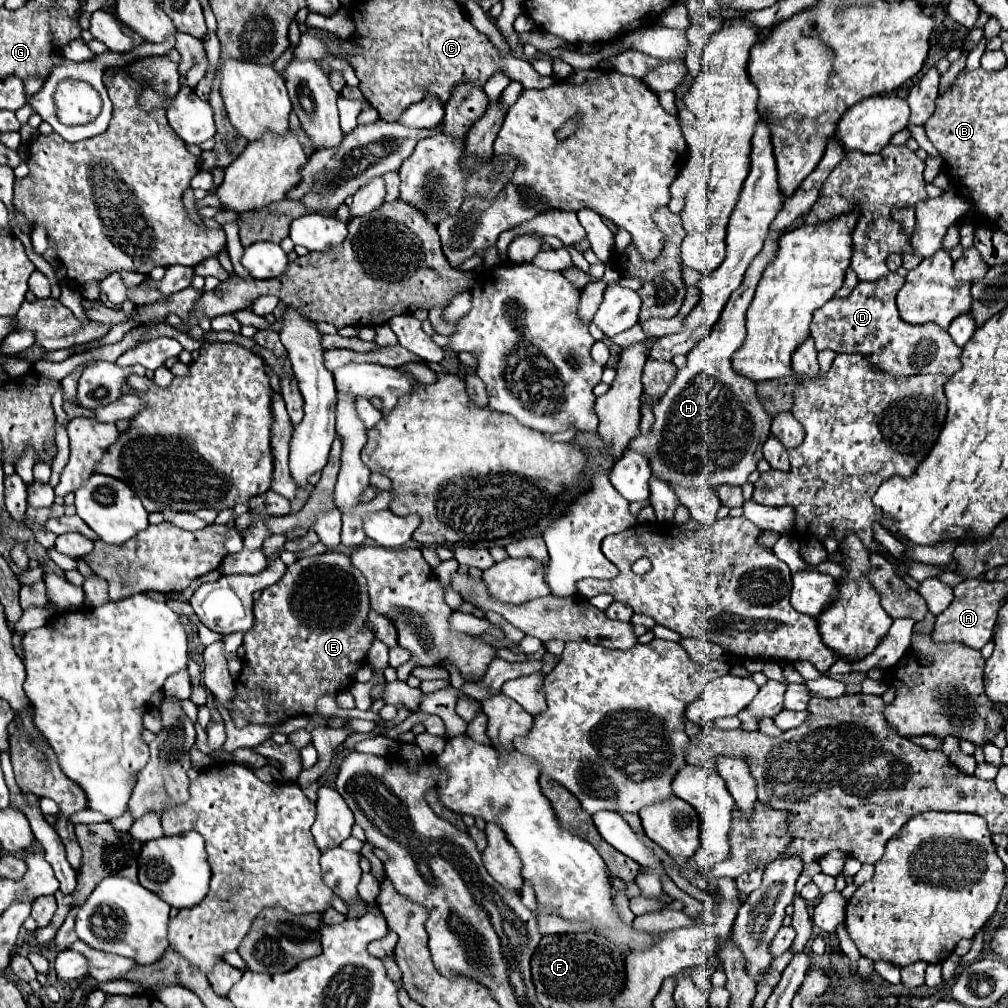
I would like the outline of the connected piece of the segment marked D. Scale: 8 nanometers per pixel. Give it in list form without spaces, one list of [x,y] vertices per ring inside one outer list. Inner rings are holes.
[[[888,273],[880,281],[860,281],[856,289],[844,299],[832,299],[822,309],[814,311],[810,335],[816,351],[830,349],[834,353],[862,353],[874,369],[890,373],[892,377],[910,377],[926,373],[942,373],[950,377],[960,369],[960,347],[952,341],[948,331],[938,325],[910,325],[900,319],[896,309],[896,293],[904,279],[898,273]]]

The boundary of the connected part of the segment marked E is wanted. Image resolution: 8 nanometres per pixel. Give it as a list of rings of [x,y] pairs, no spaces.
[[[326,551],[322,555],[304,557],[286,567],[284,577],[262,589],[260,599],[254,603],[254,625],[244,635],[244,661],[240,677],[236,679],[238,697],[234,709],[246,713],[246,721],[264,725],[282,725],[290,717],[316,713],[316,701],[322,695],[338,695],[348,689],[356,671],[364,665],[374,635],[368,631],[370,601],[366,579],[354,569],[348,555],[340,551]]]

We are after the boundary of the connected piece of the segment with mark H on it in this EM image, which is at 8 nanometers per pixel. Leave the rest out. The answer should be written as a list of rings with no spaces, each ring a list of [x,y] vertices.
[[[828,141],[818,169],[802,181],[794,197],[782,203],[782,213],[778,213],[774,225],[770,225],[766,245],[750,263],[742,285],[730,295],[718,323],[696,345],[696,349],[688,353],[688,365],[676,373],[666,395],[652,405],[652,413],[656,417],[652,431],[632,439],[630,447],[650,459],[652,473],[658,479],[686,487],[716,487],[722,483],[744,485],[762,459],[762,445],[766,437],[770,437],[772,417],[764,411],[756,395],[756,387],[732,369],[732,353],[742,347],[746,339],[746,309],[766,265],[774,259],[774,253],[778,253],[778,237],[782,237],[788,229],[794,229],[796,221],[810,211],[818,199],[820,187],[842,157],[844,149],[836,141]]]

